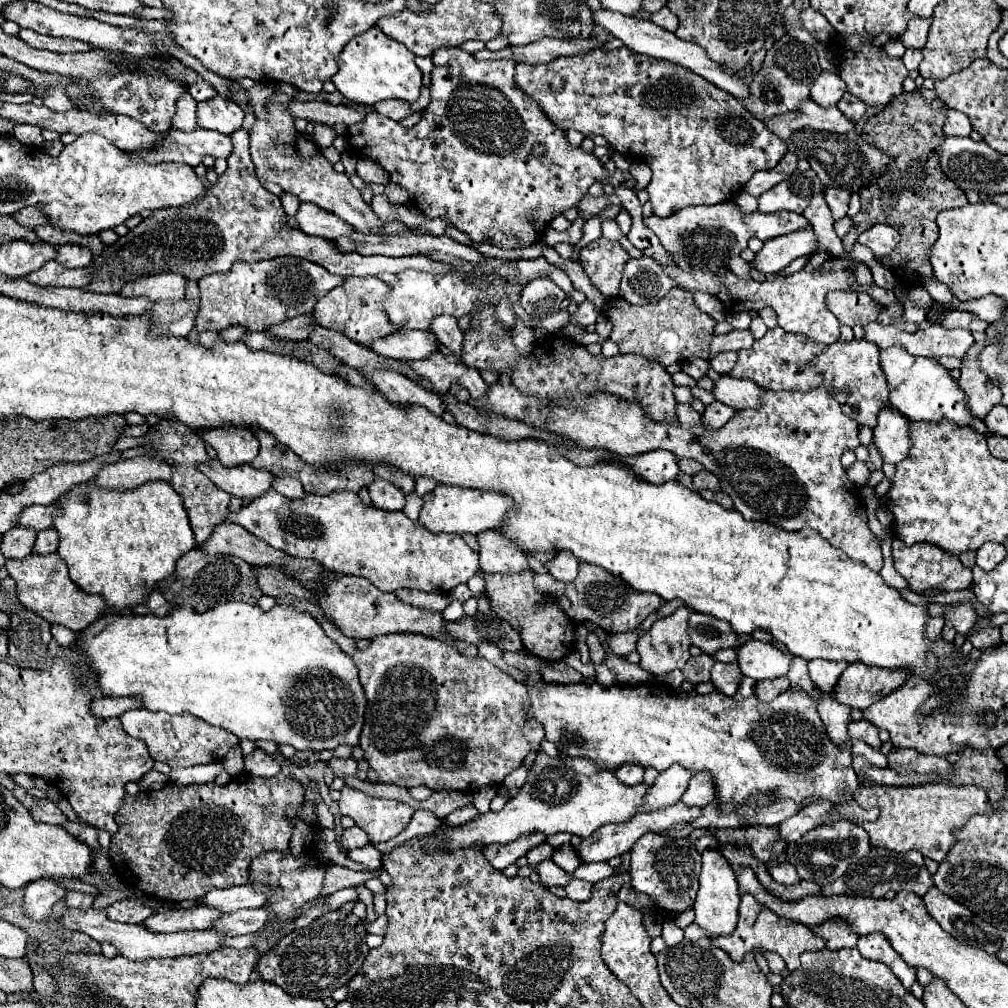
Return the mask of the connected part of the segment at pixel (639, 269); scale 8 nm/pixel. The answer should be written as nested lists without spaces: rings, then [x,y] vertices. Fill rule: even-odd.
[[[649,256],[639,260],[631,258],[623,270],[619,296],[629,304],[649,304],[659,302],[673,286],[675,282],[671,282],[671,276],[663,272],[657,260]]]

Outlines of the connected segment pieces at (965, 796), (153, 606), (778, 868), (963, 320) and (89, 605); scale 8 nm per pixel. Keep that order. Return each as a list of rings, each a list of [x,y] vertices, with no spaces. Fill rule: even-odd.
[[[861,782],[859,790],[855,792],[855,800],[865,808],[879,808],[879,818],[875,822],[861,822],[865,832],[869,834],[872,847],[883,847],[895,852],[909,852],[919,850],[925,858],[941,862],[949,848],[957,842],[953,830],[963,826],[973,814],[987,814],[993,808],[989,806],[987,794],[977,786],[953,786],[949,782],[935,782],[935,784],[919,784],[919,786],[883,786],[875,782]]]
[[[155,588],[155,592],[149,594],[149,598],[147,598],[145,604],[147,604],[149,612],[155,614],[155,616],[167,616],[171,612],[171,604],[161,596],[161,592],[157,588]]]
[[[767,862],[767,870],[779,884],[797,884],[801,880],[789,862]]]
[[[949,310],[949,312],[943,316],[941,324],[943,324],[945,328],[967,328],[967,330],[971,330],[971,332],[975,332],[975,330],[985,332],[985,328],[989,326],[989,324],[983,322],[979,316],[975,316],[975,314],[971,314],[971,312],[961,312],[961,310]]]
[[[29,554],[21,560],[7,560],[5,568],[17,582],[17,598],[25,604],[25,608],[31,608],[49,624],[61,624],[73,632],[81,632],[91,622],[95,622],[97,616],[107,612],[107,604],[101,596],[85,594],[79,586],[73,584],[73,580],[69,580],[67,564],[63,564],[59,554]]]

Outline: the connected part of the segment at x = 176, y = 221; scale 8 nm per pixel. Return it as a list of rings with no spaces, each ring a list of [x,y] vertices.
[[[241,128],[237,132],[231,134],[233,138],[233,152],[227,158],[227,170],[225,174],[217,180],[215,186],[209,186],[205,190],[205,196],[201,196],[193,206],[179,206],[179,208],[163,208],[163,210],[155,210],[149,218],[145,218],[137,228],[133,228],[127,236],[121,236],[115,244],[107,246],[103,250],[103,254],[95,260],[91,260],[91,282],[85,286],[87,292],[99,292],[99,294],[119,294],[123,284],[137,280],[141,276],[149,276],[149,274],[161,274],[161,272],[177,272],[181,276],[185,276],[187,280],[199,280],[207,274],[213,272],[229,272],[233,262],[259,262],[265,258],[277,258],[277,256],[297,256],[297,258],[305,258],[311,260],[319,266],[323,266],[325,270],[329,270],[331,274],[341,274],[343,278],[347,276],[377,276],[379,272],[393,272],[399,274],[407,268],[411,270],[419,270],[419,272],[431,272],[431,274],[447,274],[447,272],[457,272],[459,276],[467,278],[473,286],[477,288],[489,288],[489,284],[497,278],[495,274],[485,274],[481,270],[473,270],[473,272],[463,272],[459,268],[453,268],[451,264],[443,264],[443,262],[435,262],[429,260],[423,254],[417,256],[403,256],[403,258],[387,258],[387,256],[361,256],[357,252],[343,252],[335,242],[329,242],[327,238],[321,236],[307,236],[301,230],[289,228],[287,220],[285,220],[285,212],[281,206],[281,200],[267,192],[265,188],[261,188],[257,176],[255,176],[255,168],[249,156],[249,134]]]

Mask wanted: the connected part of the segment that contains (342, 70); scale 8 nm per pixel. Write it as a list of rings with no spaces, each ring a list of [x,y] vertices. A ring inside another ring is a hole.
[[[369,28],[367,32],[355,36],[339,54],[339,72],[331,78],[335,88],[351,102],[377,104],[389,98],[401,98],[415,102],[421,92],[421,70],[415,66],[415,56],[397,40],[379,32],[379,28]]]

